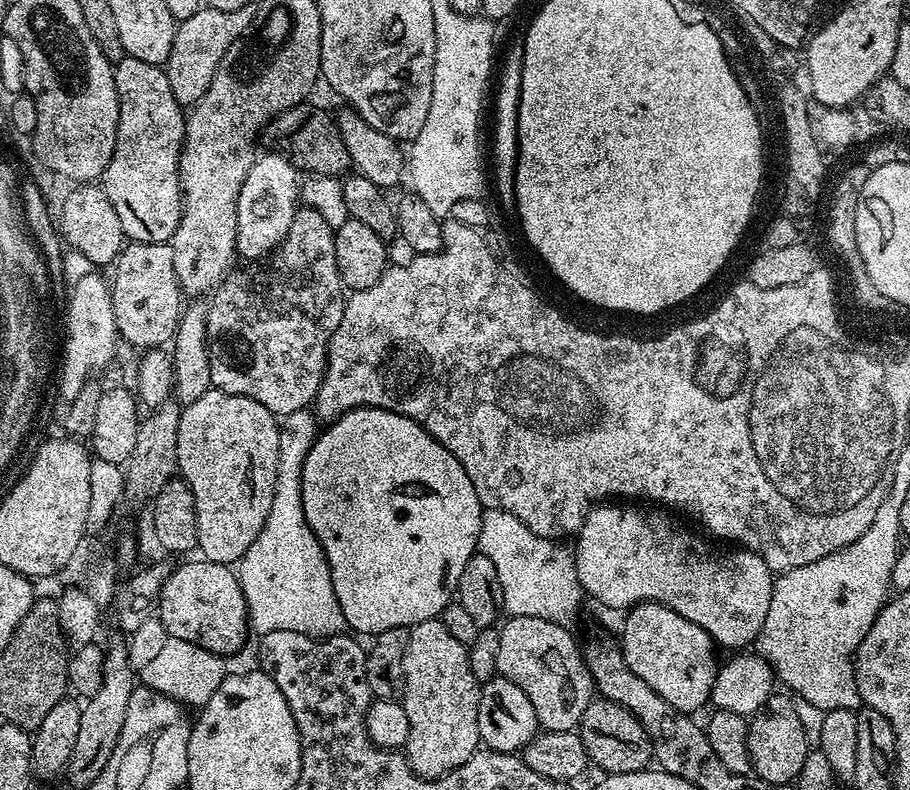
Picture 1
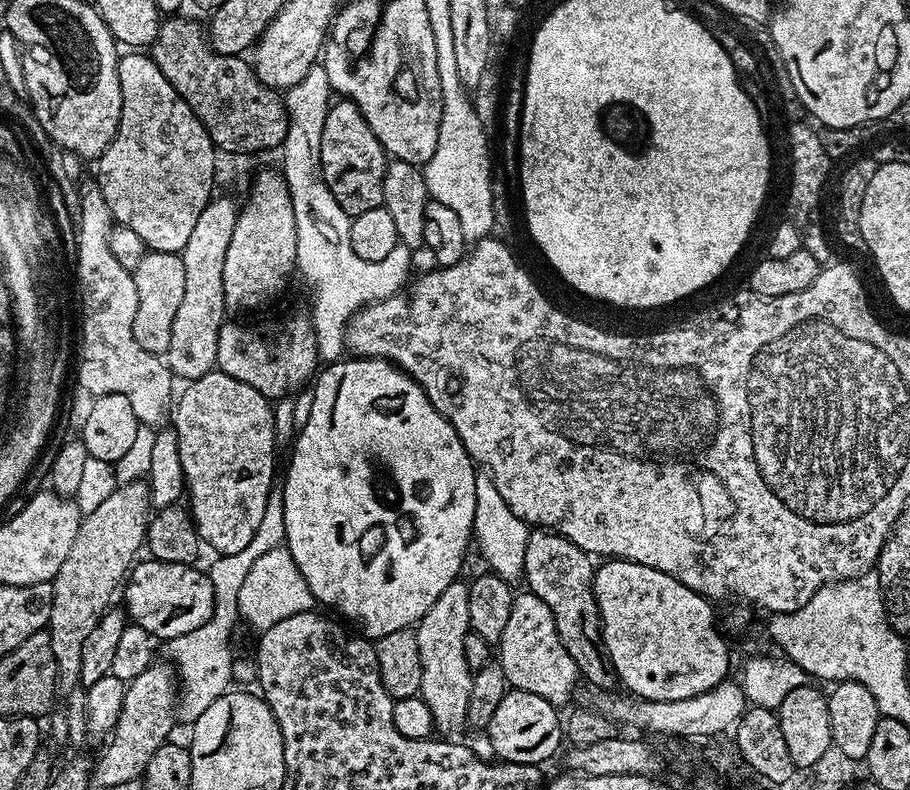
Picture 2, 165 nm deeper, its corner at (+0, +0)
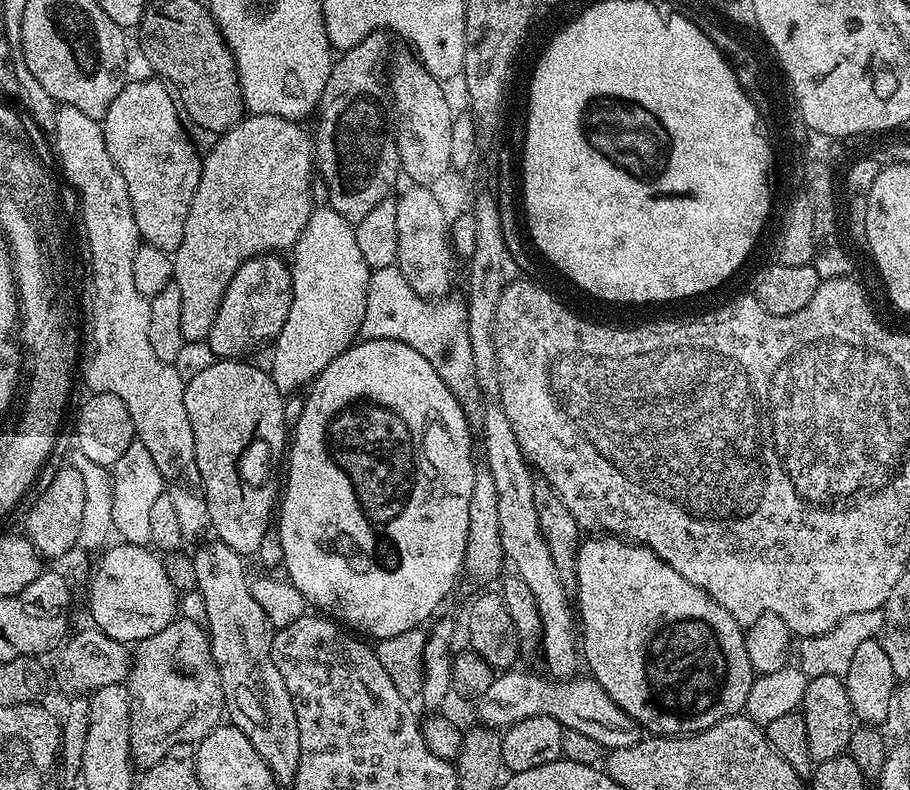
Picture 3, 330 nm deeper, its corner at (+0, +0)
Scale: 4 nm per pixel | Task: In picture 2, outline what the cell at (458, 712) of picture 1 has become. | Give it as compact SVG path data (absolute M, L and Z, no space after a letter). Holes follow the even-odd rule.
M457 578L426 610L426 614L415 625L414 631L418 638L418 655L422 658L422 686L419 690L420 699L426 702L430 708L430 714L434 714L436 723L435 731L439 732L460 732L465 731L468 723L468 707L470 706L470 690L472 689L472 677L474 670L466 662L466 654L462 651L462 642L466 642L470 622L470 594L469 585L463 583L463 579Z

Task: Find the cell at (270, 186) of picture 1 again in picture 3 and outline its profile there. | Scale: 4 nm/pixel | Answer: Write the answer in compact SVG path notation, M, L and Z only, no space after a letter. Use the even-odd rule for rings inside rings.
M276 254L255 256L236 271L234 278L230 278L222 306L218 306L218 318L214 318L214 326L206 341L213 357L244 358L247 352L275 341L292 305L292 269L280 259Z

